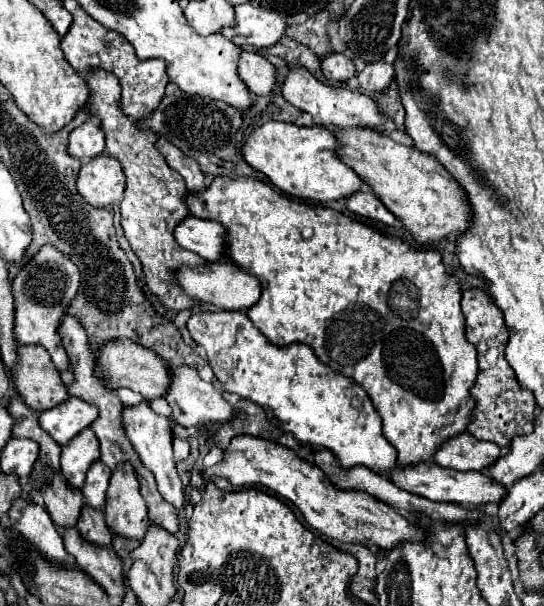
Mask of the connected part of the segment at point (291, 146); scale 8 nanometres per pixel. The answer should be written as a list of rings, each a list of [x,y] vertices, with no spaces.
[[[267,122],[249,134],[249,140],[245,140],[245,144],[241,146],[241,154],[251,168],[263,172],[277,188],[295,198],[315,202],[331,202],[345,198],[345,206],[353,214],[393,226],[397,218],[389,210],[385,210],[381,200],[369,188],[359,190],[363,180],[337,158],[335,146],[337,140],[333,132],[329,132],[325,126],[295,126],[287,122]]]

